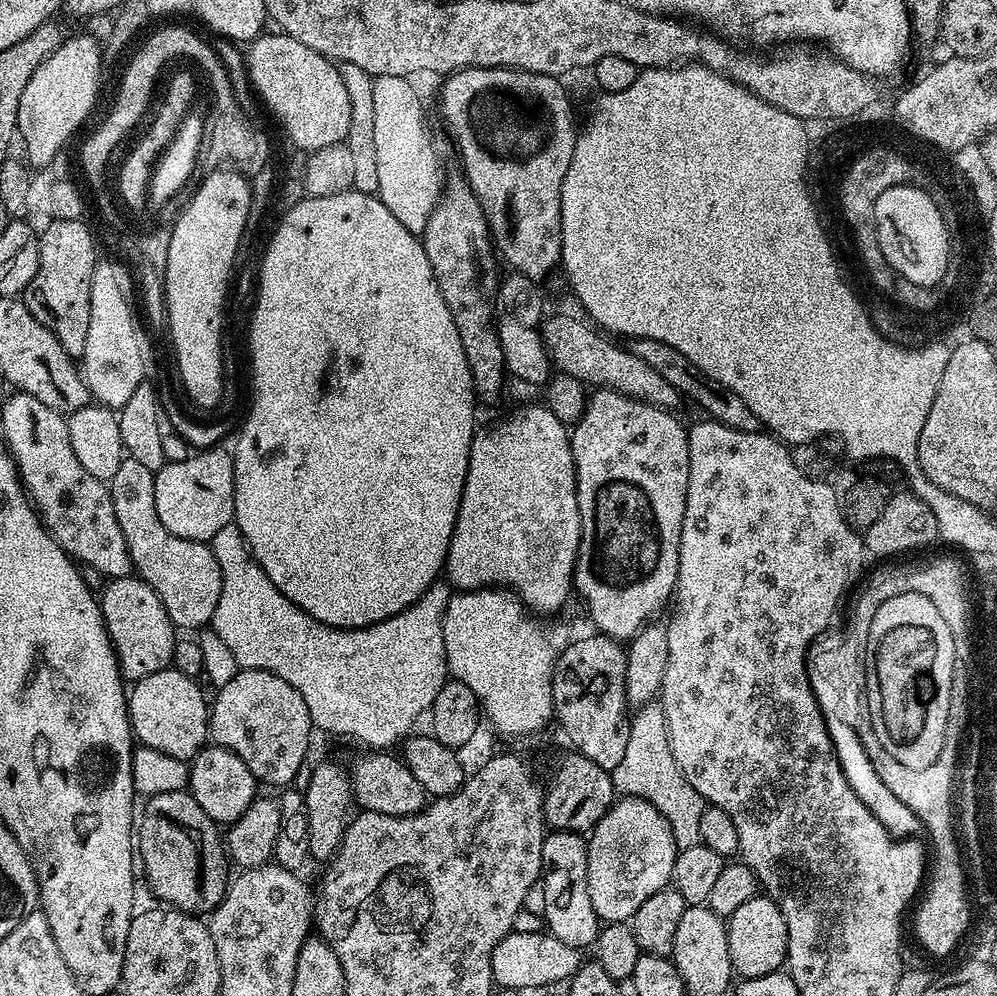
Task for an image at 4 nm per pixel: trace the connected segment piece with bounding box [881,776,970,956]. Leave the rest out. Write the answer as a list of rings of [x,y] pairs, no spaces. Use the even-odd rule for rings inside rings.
[[[883,776],[882,782],[910,810],[916,809],[924,820],[928,821],[932,832],[935,832],[936,843],[940,847],[941,867],[936,870],[936,882],[932,885],[931,896],[922,896],[919,901],[920,909],[916,912],[916,936],[920,939],[919,947],[932,956],[944,956],[956,948],[956,943],[963,938],[964,933],[969,931],[965,923],[965,908],[963,888],[961,887],[960,867],[957,867],[956,848],[953,847],[952,834],[949,832],[948,822],[948,778],[949,776]]]

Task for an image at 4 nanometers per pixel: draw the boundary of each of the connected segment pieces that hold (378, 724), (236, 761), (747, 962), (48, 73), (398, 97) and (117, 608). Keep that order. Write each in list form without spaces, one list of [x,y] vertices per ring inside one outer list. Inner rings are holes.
[[[235,523],[222,526],[222,530],[218,530],[218,534],[214,534],[210,547],[214,558],[218,562],[218,570],[222,570],[222,598],[218,598],[218,606],[212,615],[210,628],[211,631],[218,634],[218,638],[222,638],[222,642],[226,642],[227,649],[230,650],[230,654],[234,654],[237,665],[240,668],[266,670],[270,674],[278,674],[278,678],[284,679],[285,682],[290,682],[290,686],[294,686],[294,690],[298,690],[298,694],[302,694],[302,702],[306,702],[306,710],[310,710],[313,729],[320,731],[321,728],[322,731],[329,732],[332,736],[349,736],[350,739],[357,740],[360,744],[369,744],[367,746],[369,749],[395,749],[392,747],[395,744],[397,747],[404,737],[415,729],[412,727],[415,726],[416,719],[423,712],[425,715],[431,709],[435,699],[438,698],[439,691],[442,690],[445,681],[450,676],[448,663],[446,662],[446,646],[442,642],[442,618],[446,614],[446,606],[450,595],[450,588],[447,583],[437,582],[431,584],[424,591],[424,596],[418,598],[418,602],[414,602],[406,610],[402,610],[398,614],[394,614],[369,628],[331,628],[314,618],[310,618],[310,614],[306,614],[301,608],[294,606],[294,602],[290,602],[290,598],[282,595],[278,590],[278,586],[274,586],[274,582],[270,582],[270,578],[266,578],[262,566],[258,566],[258,562],[252,557],[252,553],[249,552],[242,534],[236,529]]]
[[[205,746],[192,757],[190,769],[188,788],[194,802],[198,802],[198,806],[202,806],[202,810],[206,810],[208,817],[218,826],[227,826],[242,818],[242,814],[246,814],[246,810],[258,799],[256,776],[250,774],[246,762],[230,750]]]
[[[758,894],[750,898],[732,916],[727,917],[728,945],[733,973],[737,977],[749,980],[762,974],[779,972],[785,967],[788,958],[788,931],[786,918],[779,904],[767,894]]]
[[[69,35],[58,50],[30,74],[18,102],[16,132],[19,139],[20,136],[24,139],[23,155],[33,169],[46,167],[91,114],[100,96],[101,47],[101,41],[92,36]]]
[[[377,76],[372,84],[372,156],[376,159],[376,188],[380,200],[413,234],[424,231],[424,224],[440,201],[441,191],[446,183],[446,175],[440,169],[440,156],[432,145],[428,124],[424,121],[424,108],[420,96],[412,89],[413,81],[402,76]]]
[[[135,574],[117,580],[109,579],[98,599],[112,649],[116,652],[116,661],[120,664],[120,674],[125,681],[141,680],[171,665],[178,629],[170,622],[168,611],[148,583]]]

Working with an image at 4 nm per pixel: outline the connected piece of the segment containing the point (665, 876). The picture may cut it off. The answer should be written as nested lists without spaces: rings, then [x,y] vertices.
[[[621,795],[602,814],[602,818],[590,829],[588,842],[588,885],[590,886],[590,902],[594,902],[594,910],[601,921],[628,922],[632,915],[646,902],[646,898],[658,894],[658,890],[672,884],[672,871],[678,847],[667,820],[650,802],[638,796]]]

